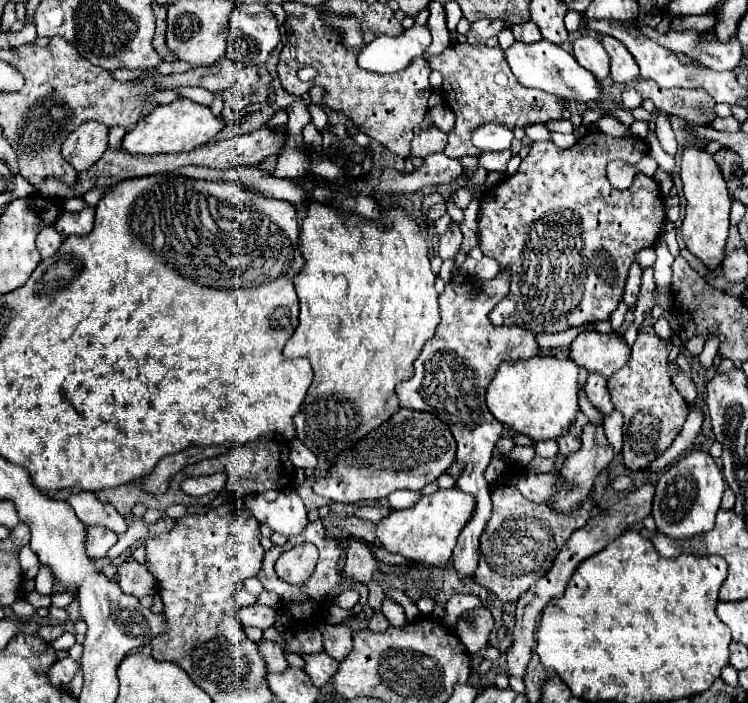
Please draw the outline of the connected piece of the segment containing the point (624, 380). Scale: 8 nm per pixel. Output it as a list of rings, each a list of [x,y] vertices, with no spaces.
[[[639,332],[631,348],[629,362],[607,380],[611,402],[615,410],[623,414],[623,458],[627,470],[631,472],[645,470],[649,462],[653,462],[671,446],[689,412],[689,404],[675,390],[669,376],[669,350],[671,344],[667,340],[661,340],[655,334]]]

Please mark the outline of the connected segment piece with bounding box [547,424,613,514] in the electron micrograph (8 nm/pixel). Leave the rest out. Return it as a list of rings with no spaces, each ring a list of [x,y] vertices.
[[[587,424],[585,430],[583,430],[583,436],[581,436],[581,450],[577,454],[571,454],[569,458],[565,458],[563,462],[563,468],[559,470],[559,476],[561,476],[561,484],[557,484],[557,492],[549,498],[549,508],[553,512],[561,512],[561,514],[567,514],[567,512],[573,512],[577,510],[589,496],[591,496],[591,490],[593,490],[593,484],[595,484],[595,478],[599,476],[599,472],[613,460],[613,448],[609,446],[607,438],[605,438],[605,432],[603,432],[603,426],[595,426],[595,424]]]

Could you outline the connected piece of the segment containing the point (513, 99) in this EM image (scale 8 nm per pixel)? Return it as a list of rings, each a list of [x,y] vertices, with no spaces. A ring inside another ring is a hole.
[[[451,44],[439,56],[429,58],[431,70],[439,70],[443,74],[443,94],[449,108],[455,114],[455,126],[449,132],[449,142],[445,154],[449,158],[463,156],[479,156],[482,151],[473,146],[471,132],[483,124],[499,122],[507,128],[527,128],[535,122],[559,120],[565,110],[565,100],[555,98],[543,90],[523,88],[515,82],[499,46],[469,46],[469,44]]]

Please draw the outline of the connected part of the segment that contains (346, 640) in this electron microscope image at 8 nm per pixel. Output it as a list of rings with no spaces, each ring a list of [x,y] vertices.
[[[323,624],[319,630],[323,636],[323,648],[331,658],[341,660],[353,648],[351,628],[347,624]]]

